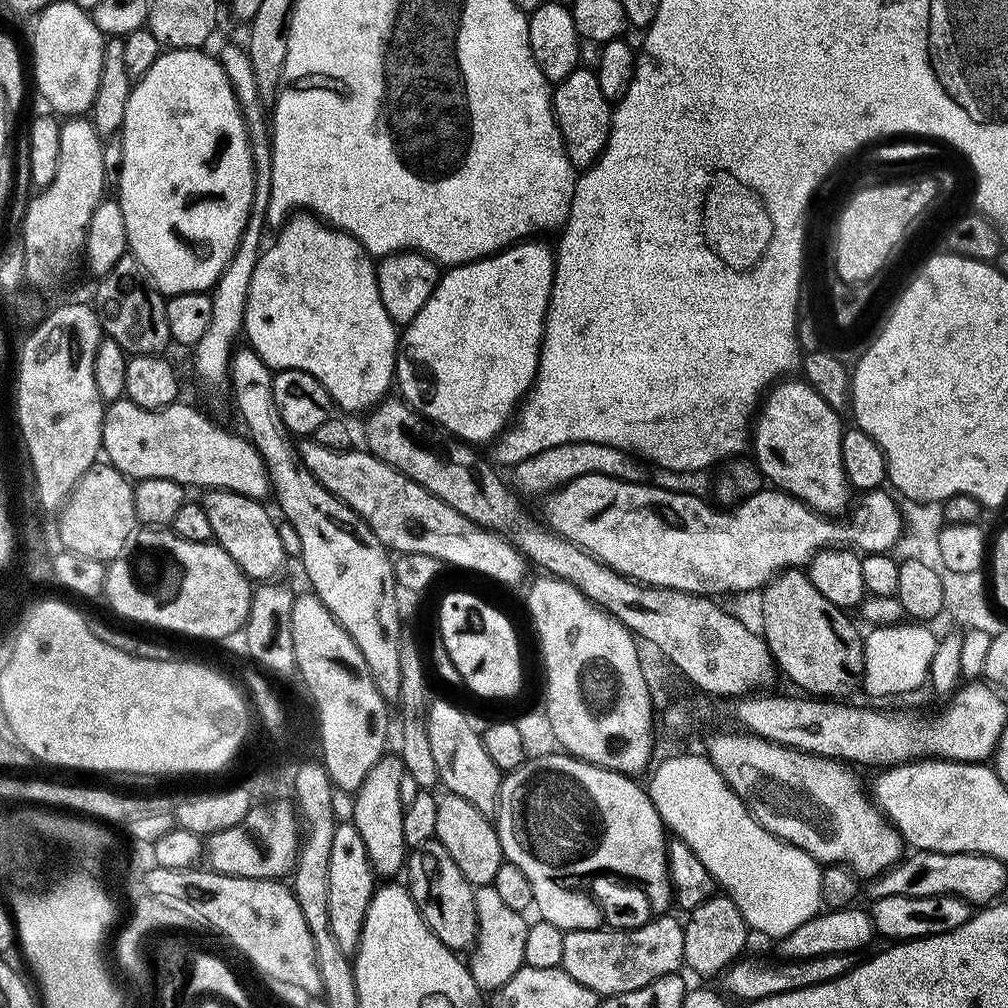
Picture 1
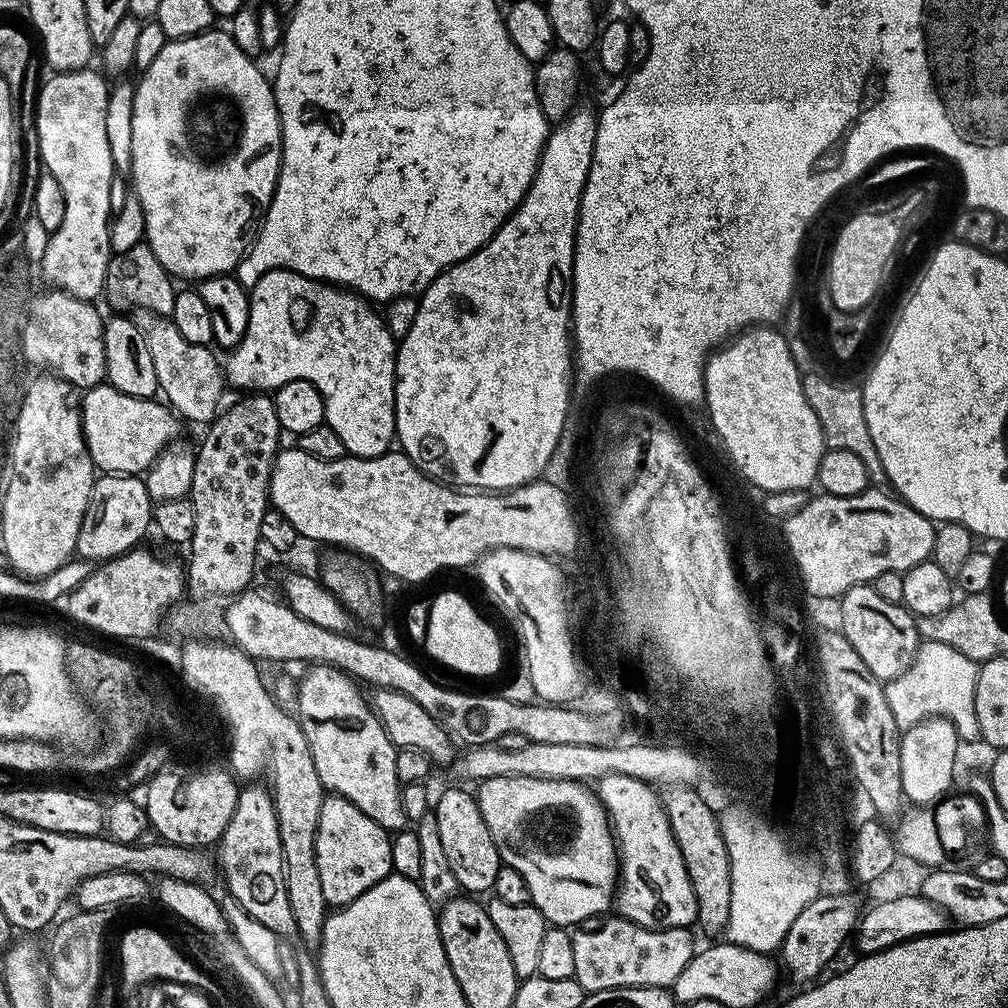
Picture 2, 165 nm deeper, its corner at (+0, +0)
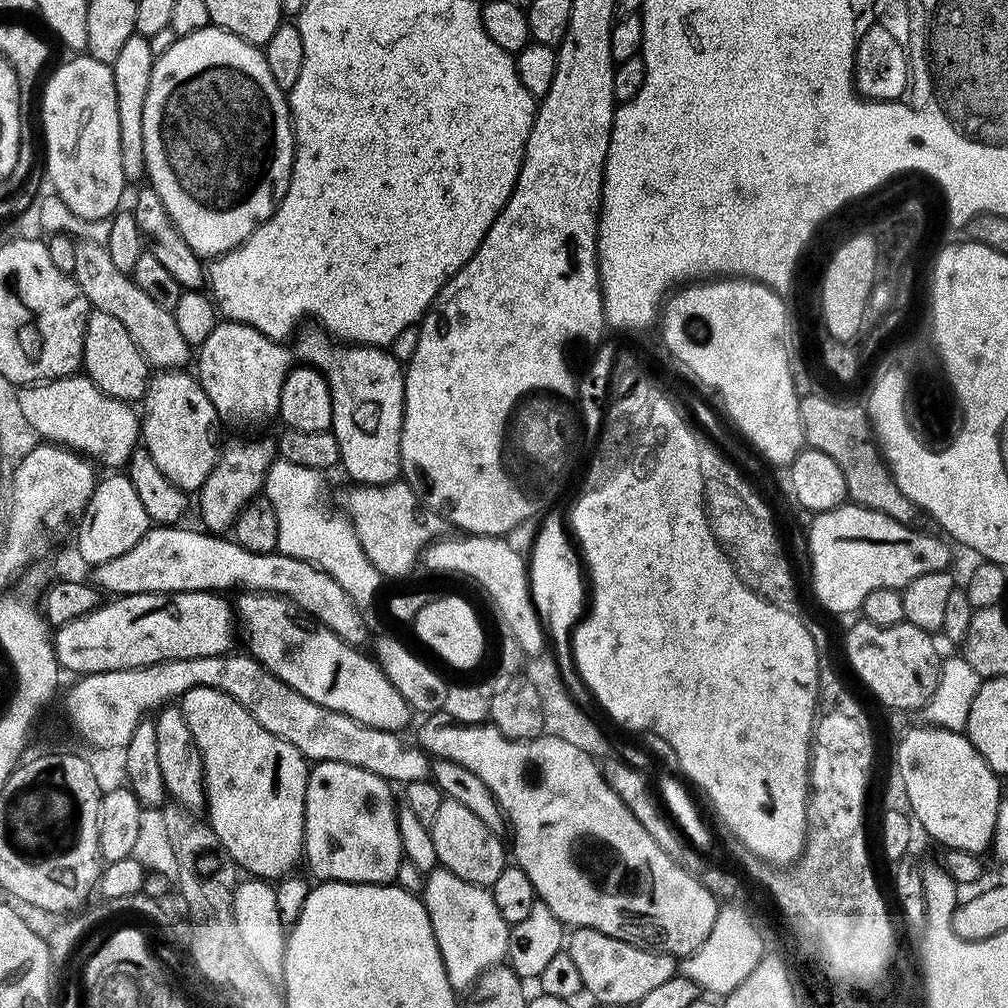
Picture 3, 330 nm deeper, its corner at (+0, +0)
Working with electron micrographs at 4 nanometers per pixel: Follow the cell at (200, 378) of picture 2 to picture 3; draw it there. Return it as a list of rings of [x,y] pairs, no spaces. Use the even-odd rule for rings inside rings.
[[[81,240],[74,250],[75,267],[72,275],[75,276],[82,294],[86,294],[89,305],[102,314],[111,314],[118,318],[122,326],[126,326],[126,334],[134,338],[138,350],[156,370],[180,370],[190,360],[190,345],[186,338],[178,331],[178,322],[174,322],[172,310],[158,306],[154,298],[149,298],[132,280],[131,275],[118,266],[110,258],[107,247],[95,245],[94,242]]]

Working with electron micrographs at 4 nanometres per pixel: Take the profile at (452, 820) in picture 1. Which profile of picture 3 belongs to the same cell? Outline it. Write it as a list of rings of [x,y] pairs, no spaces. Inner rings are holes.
[[[445,798],[432,823],[432,837],[434,838],[434,854],[438,864],[458,878],[471,884],[491,886],[494,878],[502,874],[506,867],[506,844],[496,837],[497,833],[472,813],[462,802],[454,802]]]

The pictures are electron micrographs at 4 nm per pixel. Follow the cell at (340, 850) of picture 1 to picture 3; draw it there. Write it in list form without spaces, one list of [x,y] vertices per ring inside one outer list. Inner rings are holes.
[[[322,761],[313,763],[306,782],[306,810],[304,811],[304,854],[308,868],[320,882],[337,884],[378,884],[388,886],[395,881],[398,866],[404,858],[402,838],[398,830],[398,800],[392,797],[393,785],[358,766],[346,762]]]

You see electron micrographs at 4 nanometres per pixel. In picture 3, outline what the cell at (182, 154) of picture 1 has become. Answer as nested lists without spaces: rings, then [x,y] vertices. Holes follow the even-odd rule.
[[[215,26],[203,28],[189,36],[176,38],[173,44],[166,49],[161,56],[156,57],[154,70],[150,74],[150,90],[146,90],[146,110],[142,110],[142,138],[144,139],[144,167],[146,169],[147,179],[150,181],[150,187],[156,191],[158,198],[162,198],[162,206],[166,206],[166,210],[170,214],[174,226],[178,226],[182,238],[186,238],[188,245],[191,246],[201,258],[215,258],[223,256],[226,252],[231,252],[233,248],[236,248],[244,242],[245,238],[251,234],[258,222],[269,220],[272,215],[276,213],[277,208],[280,207],[280,200],[284,197],[288,189],[288,183],[292,177],[292,160],[296,156],[296,138],[292,135],[292,113],[288,110],[286,92],[278,86],[273,75],[270,74],[270,67],[267,66],[263,51],[261,51],[257,45],[246,43],[242,38],[238,38],[234,33],[228,32],[225,28],[217,28]]]

